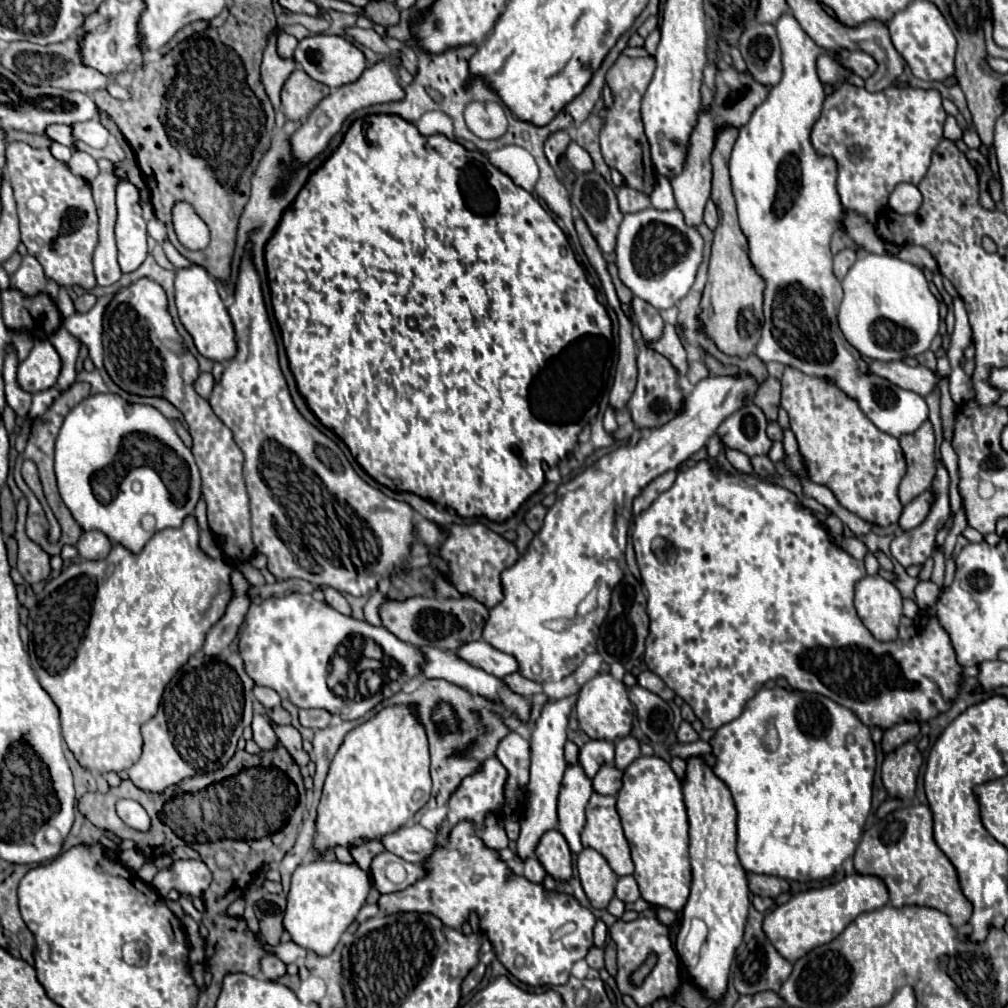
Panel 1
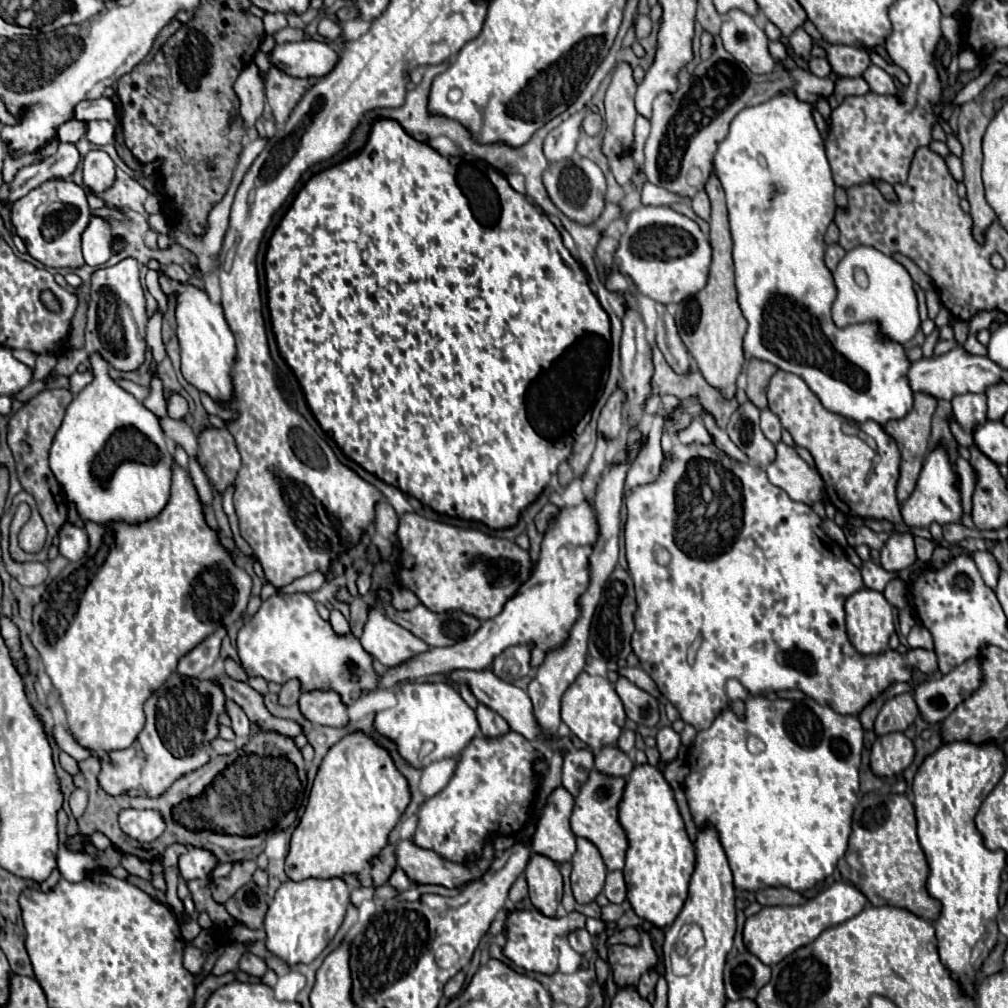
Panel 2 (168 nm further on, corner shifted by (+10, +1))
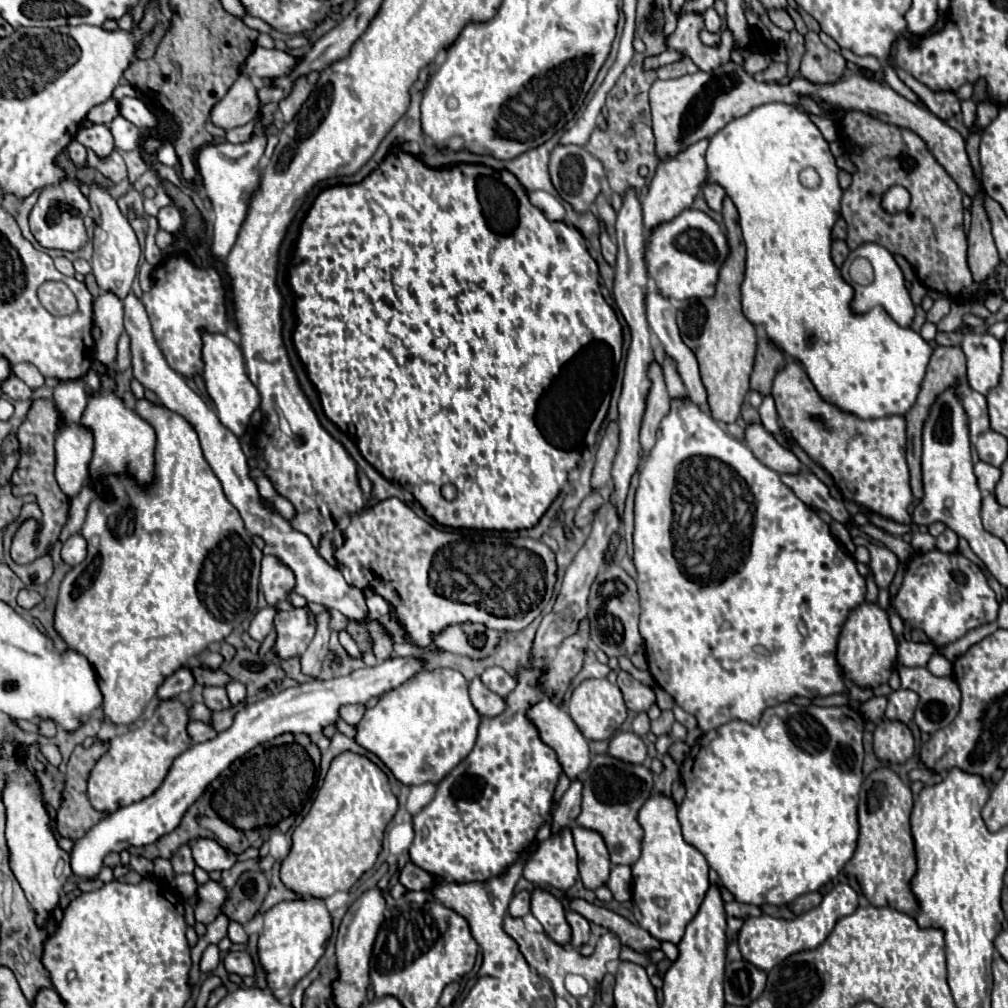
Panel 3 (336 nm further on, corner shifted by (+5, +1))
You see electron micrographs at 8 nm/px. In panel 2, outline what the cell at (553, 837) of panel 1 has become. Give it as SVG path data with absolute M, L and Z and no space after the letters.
M531 855L525 869L525 879L529 885L531 905L545 917L557 917L557 907L563 895L559 867L543 855Z

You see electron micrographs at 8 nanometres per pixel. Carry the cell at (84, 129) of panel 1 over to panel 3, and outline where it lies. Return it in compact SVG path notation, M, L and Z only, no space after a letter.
M120 115L108 127L110 127L110 133L114 137L114 145L122 151L138 149L138 145L142 143L142 131L138 131L138 127L134 127L130 121L126 121Z

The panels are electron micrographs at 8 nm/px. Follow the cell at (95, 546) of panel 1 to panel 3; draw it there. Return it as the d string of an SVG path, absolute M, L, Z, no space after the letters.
M72 535L64 545L62 545L62 559L74 567L78 563L82 563L82 559L86 559L86 539L82 539L82 535Z

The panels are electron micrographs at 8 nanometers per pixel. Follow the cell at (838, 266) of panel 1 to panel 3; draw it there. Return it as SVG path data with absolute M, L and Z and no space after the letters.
M834 241L832 243L832 261L834 261L834 265L836 267L840 267L842 263L844 263L844 259L848 257L848 247L846 247L846 243L844 241Z

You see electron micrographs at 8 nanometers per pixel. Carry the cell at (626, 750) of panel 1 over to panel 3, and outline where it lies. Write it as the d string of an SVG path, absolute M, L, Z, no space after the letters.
M638 713L636 719L632 721L632 731L638 735L638 737L646 737L646 733L650 731L650 719L646 713Z

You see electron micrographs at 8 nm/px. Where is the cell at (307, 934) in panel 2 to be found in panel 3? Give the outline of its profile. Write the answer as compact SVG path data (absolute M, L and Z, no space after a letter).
M294 899L282 901L264 913L264 935L258 939L260 963L268 973L268 987L278 999L312 971L318 959L324 955L324 945L332 935L332 915L324 899Z

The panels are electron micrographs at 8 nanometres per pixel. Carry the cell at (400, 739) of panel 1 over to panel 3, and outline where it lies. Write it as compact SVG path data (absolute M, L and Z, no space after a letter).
M344 751L330 765L324 785L320 787L318 797L312 803L312 809L292 833L292 849L288 857L282 861L282 869L280 869L282 883L302 897L326 899L336 891L348 891L368 869L374 867L378 853L382 851L384 829L394 819L396 811L398 811L398 799L392 793L386 773L368 757L352 751Z

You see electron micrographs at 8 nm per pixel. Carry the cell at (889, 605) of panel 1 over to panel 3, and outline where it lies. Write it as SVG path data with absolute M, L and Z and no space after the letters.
M860 603L854 607L842 627L838 641L838 663L844 669L844 677L860 687L876 687L878 683L886 683L890 677L892 661L898 655L898 645L894 639L894 631L890 627L890 615L878 603Z

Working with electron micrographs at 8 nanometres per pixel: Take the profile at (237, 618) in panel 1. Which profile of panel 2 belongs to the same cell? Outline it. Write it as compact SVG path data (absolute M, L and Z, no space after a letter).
M217 629L213 635L209 635L209 639L205 639L203 643L199 643L189 655L185 655L179 665L177 665L177 673L183 677L199 677L207 667L211 667L215 663L215 659L219 657L219 647L221 647L221 639L225 637L225 629Z

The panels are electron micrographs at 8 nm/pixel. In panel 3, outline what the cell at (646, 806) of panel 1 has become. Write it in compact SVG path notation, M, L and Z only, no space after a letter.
M654 793L650 795L650 799L646 799L642 809L638 811L638 823L644 829L642 855L632 865L632 903L640 911L640 915L634 915L638 925L644 927L652 937L672 943L678 943L682 939L686 925L696 915L704 893L710 887L708 863L704 855L682 837L676 813L678 805L668 795Z

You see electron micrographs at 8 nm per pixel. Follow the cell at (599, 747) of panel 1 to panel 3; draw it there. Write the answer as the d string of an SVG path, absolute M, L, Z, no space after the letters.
M574 779L568 787L568 791L564 793L564 797L560 799L556 811L554 811L554 823L552 823L552 833L560 831L566 825L572 825L574 819L580 813L580 799L582 799L582 781Z

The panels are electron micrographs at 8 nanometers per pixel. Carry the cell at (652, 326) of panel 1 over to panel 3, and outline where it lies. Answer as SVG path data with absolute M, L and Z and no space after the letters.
M602 229L600 243L602 243L602 255L604 255L606 263L608 263L610 267L614 267L614 263L616 263L616 243L614 243L614 239L612 239L604 229Z

